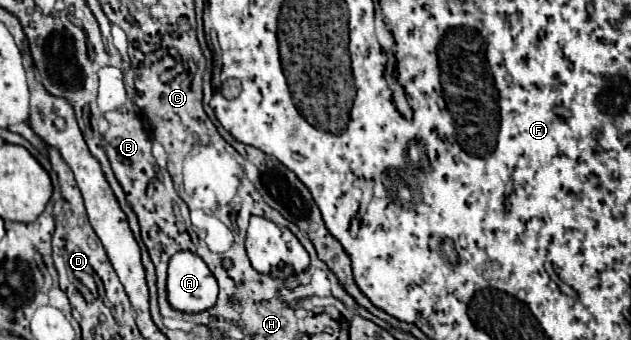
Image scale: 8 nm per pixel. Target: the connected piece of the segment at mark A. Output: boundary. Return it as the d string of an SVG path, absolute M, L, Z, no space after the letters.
M178 251L168 265L170 305L184 313L210 309L218 297L218 283L204 259L192 251Z

